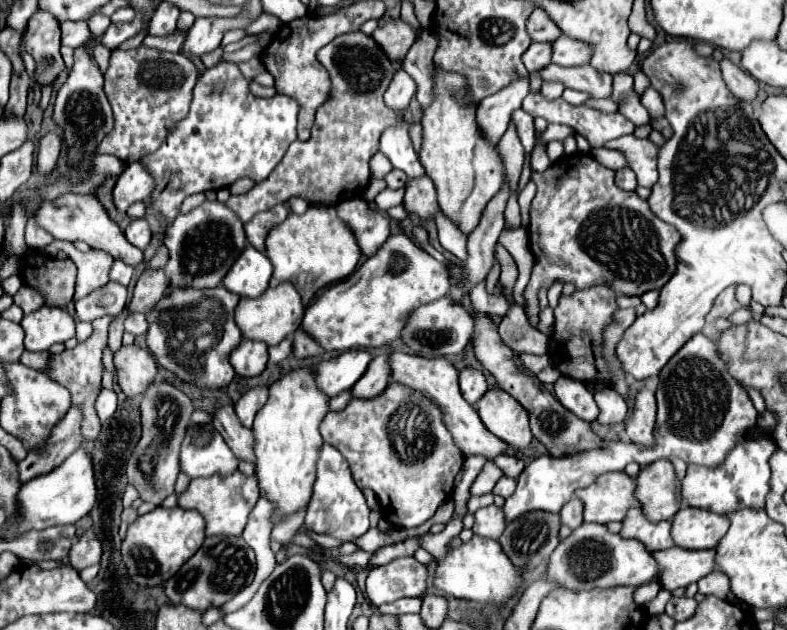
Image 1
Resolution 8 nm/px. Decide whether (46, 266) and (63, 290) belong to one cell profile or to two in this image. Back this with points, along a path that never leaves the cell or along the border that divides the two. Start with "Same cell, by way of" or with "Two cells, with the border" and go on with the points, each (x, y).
Same cell, by way of (54, 281)

